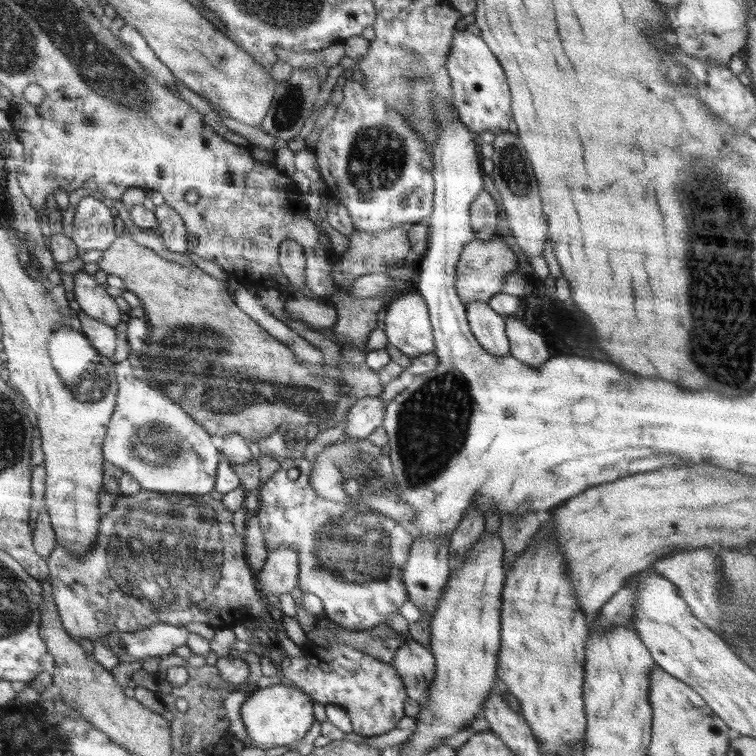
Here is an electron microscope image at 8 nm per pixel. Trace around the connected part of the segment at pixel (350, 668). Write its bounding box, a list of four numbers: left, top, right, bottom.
[281,641,408,737]

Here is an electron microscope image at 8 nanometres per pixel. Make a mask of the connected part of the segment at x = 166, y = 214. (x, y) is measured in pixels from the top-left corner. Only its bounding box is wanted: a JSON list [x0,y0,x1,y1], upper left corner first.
[153,205,189,252]

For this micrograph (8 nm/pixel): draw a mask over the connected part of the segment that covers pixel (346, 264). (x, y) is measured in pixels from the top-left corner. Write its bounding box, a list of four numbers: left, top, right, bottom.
[333,226,411,291]

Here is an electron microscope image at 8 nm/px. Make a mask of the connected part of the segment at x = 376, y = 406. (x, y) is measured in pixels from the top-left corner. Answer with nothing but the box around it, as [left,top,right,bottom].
[343,395,384,439]

